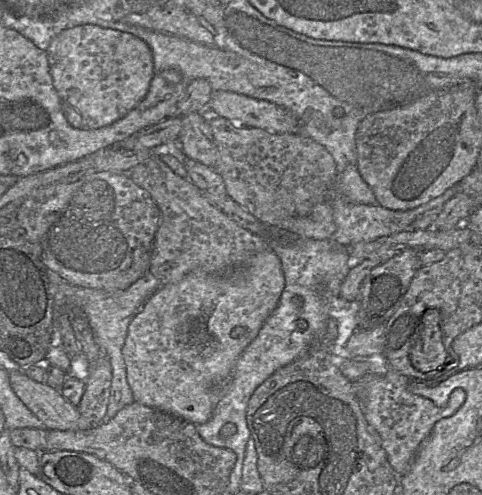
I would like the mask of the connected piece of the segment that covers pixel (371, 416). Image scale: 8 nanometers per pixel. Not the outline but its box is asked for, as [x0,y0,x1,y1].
[353,369,466,477]

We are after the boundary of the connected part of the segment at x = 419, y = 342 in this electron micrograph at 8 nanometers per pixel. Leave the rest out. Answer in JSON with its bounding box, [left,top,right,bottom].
[409,309,447,372]

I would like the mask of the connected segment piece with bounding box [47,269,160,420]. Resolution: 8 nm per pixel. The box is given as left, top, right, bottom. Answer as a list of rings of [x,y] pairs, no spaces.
[[[50,269],[47,271],[47,275],[52,284],[52,293],[54,295],[54,319],[59,323],[59,330],[61,314],[69,314],[71,316],[71,312],[74,312],[84,315],[93,331],[94,338],[101,353],[106,355],[110,360],[112,367],[112,383],[106,420],[112,419],[122,408],[135,402],[132,389],[127,380],[127,368],[122,349],[132,319],[148,298],[159,289],[160,282],[153,274],[147,272],[129,288],[123,291],[105,291],[74,286]]]

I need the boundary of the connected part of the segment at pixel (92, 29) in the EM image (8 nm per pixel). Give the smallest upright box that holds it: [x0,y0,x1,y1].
[46,25,155,129]

